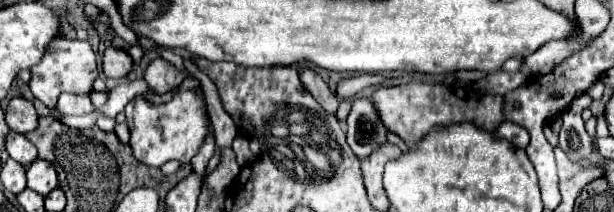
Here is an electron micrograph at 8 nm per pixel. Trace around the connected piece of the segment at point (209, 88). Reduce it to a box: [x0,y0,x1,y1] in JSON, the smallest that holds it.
[184,59,238,148]

